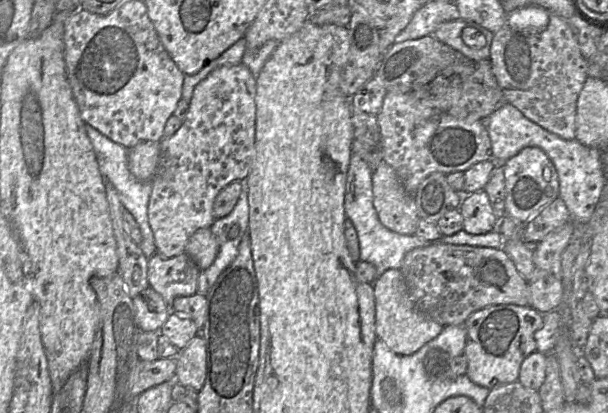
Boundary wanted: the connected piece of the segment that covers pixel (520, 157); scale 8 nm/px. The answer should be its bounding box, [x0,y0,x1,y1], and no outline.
[503,147,559,224]

